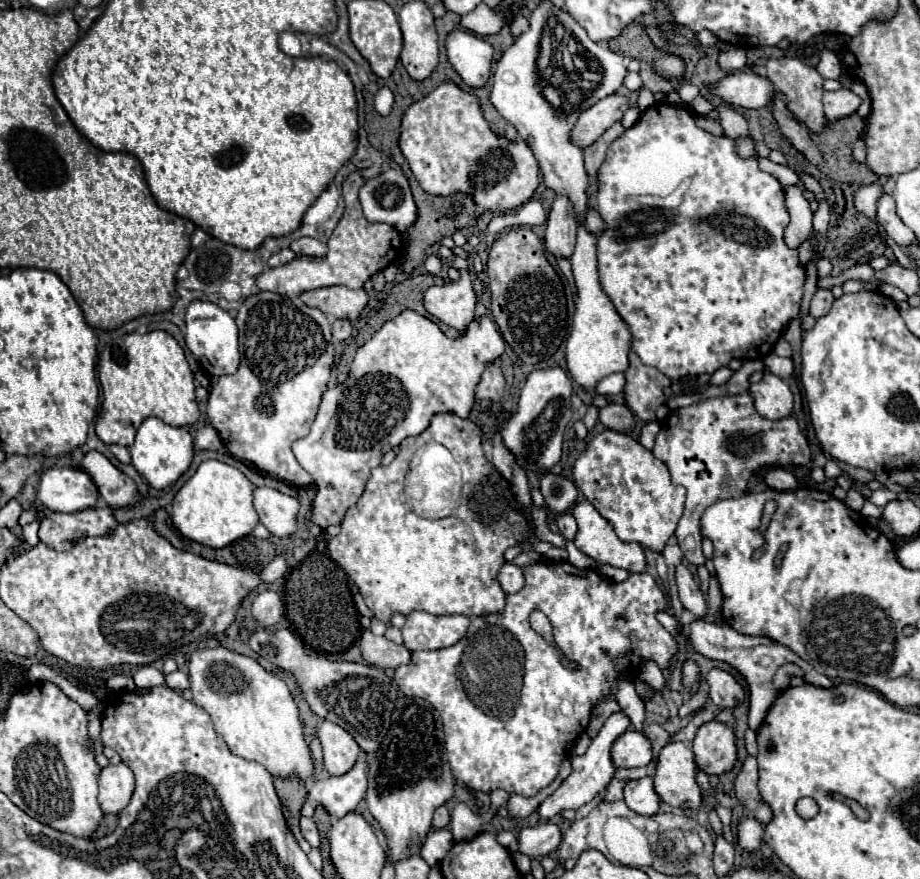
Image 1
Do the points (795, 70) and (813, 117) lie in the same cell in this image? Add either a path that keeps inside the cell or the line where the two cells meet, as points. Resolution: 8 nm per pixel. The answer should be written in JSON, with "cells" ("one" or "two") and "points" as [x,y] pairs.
{"cells":"one","points":[[803,92]]}

